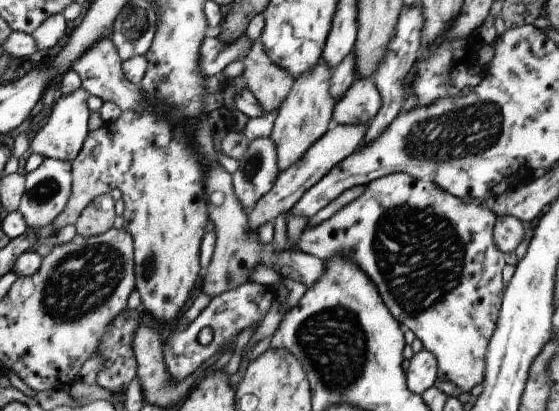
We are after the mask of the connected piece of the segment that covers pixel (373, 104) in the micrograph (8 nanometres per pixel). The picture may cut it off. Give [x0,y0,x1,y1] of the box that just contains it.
[332,78,382,124]

